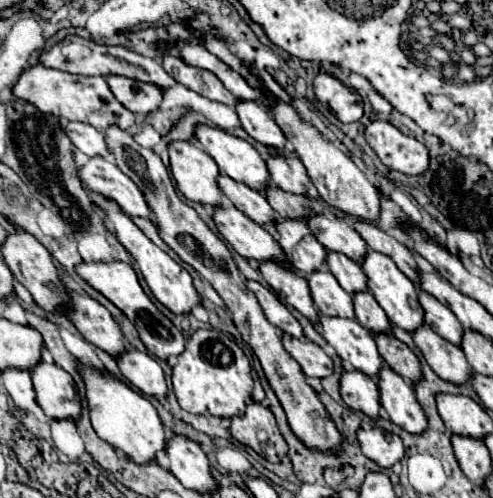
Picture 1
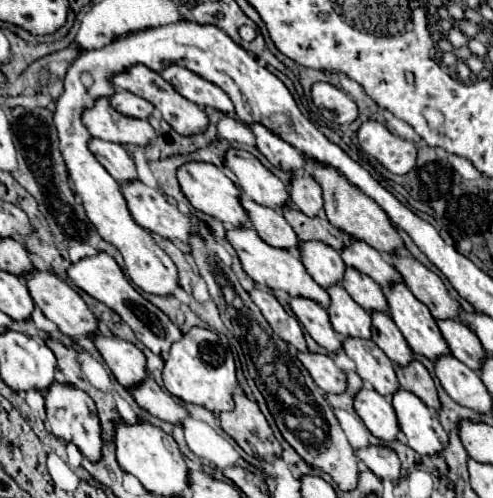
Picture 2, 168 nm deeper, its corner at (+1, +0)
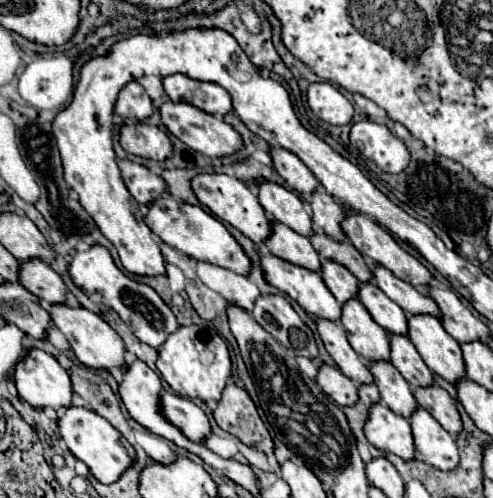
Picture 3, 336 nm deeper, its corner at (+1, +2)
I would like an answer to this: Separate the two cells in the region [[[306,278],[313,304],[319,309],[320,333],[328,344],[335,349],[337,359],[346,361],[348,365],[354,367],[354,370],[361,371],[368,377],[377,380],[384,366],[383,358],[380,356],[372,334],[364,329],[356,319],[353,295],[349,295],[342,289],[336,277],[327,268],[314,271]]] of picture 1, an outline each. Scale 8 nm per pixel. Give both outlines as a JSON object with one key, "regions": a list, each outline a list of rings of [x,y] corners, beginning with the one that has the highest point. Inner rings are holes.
{"regions":[[[[327,268],[314,271],[306,278],[313,304],[319,309],[319,314],[326,317],[356,318],[353,295],[342,289],[336,277]]],[[[319,314],[320,333],[333,347],[339,360],[352,365],[377,380],[384,362],[380,356],[374,337],[364,329],[357,319],[326,317]]]]}

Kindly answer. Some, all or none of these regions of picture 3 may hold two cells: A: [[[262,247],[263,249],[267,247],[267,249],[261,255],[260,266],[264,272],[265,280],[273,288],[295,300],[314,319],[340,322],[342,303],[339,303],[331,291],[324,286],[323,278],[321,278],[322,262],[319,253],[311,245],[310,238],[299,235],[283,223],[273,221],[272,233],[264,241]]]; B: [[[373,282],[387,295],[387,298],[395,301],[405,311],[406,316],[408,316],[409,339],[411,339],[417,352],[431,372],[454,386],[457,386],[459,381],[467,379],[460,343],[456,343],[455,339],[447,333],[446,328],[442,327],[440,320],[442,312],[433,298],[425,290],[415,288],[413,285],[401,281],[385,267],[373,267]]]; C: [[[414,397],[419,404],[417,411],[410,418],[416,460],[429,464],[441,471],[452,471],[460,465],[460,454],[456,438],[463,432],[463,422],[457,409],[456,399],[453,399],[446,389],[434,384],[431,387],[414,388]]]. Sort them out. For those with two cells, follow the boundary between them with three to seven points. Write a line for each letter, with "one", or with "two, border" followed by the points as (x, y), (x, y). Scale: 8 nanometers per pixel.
A: two, border (266, 252), (293, 263), (320, 274)
B: two, border (408, 316), (431, 314), (439, 319)
C: two, border (419, 407), (424, 408), (455, 438)

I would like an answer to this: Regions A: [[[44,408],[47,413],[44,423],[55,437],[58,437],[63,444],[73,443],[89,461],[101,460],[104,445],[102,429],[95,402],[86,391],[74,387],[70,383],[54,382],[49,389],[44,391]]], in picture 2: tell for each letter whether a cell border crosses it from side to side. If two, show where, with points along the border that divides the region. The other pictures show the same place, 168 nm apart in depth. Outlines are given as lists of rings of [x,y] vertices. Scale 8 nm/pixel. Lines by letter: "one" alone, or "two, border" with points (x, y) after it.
A: one

